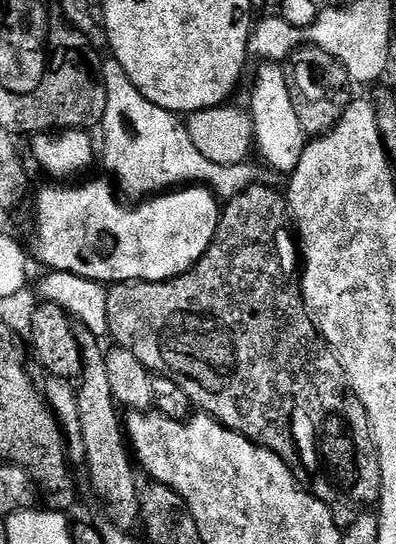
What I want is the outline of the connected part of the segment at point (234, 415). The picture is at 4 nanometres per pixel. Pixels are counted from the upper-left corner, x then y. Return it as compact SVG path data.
M257 181L245 189L241 195L227 200L210 249L206 249L204 256L184 275L179 275L176 279L167 279L161 283L117 283L109 286L106 303L108 335L116 338L115 346L126 347L132 351L134 357L138 357L138 361L142 361L142 365L149 371L167 372L173 381L184 390L186 397L190 397L192 404L203 414L211 415L222 426L237 431L240 435L246 436L252 442L258 443L270 451L275 451L301 476L308 475L312 471L312 484L310 484L312 494L323 501L332 510L333 517L340 521L343 520L344 511L349 511L349 516L355 517L377 506L380 498L380 452L376 449L366 409L362 405L362 401L358 401L358 397L346 377L346 369L342 369L339 357L325 343L320 331L314 325L314 321L308 316L308 310L304 304L304 294L300 291L302 255L298 250L298 239L294 234L294 224L285 192L283 190L275 191L272 187L263 187L262 183Z

